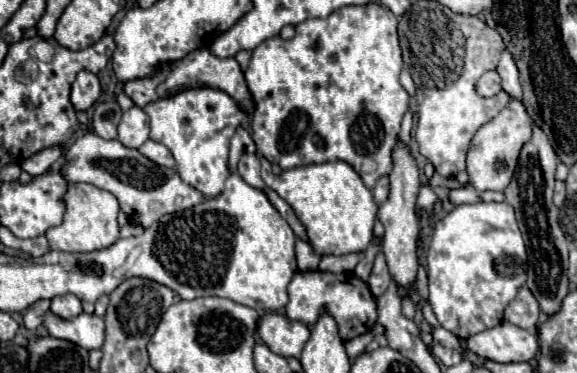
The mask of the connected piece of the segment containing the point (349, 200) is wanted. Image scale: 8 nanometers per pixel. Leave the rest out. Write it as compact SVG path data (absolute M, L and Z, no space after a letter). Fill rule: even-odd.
M262 159L262 179L268 189L282 195L282 199L294 209L298 219L304 223L310 245L316 253L344 255L364 251L368 247L378 205L374 203L372 191L346 161L302 165L274 175L270 171L270 163Z

